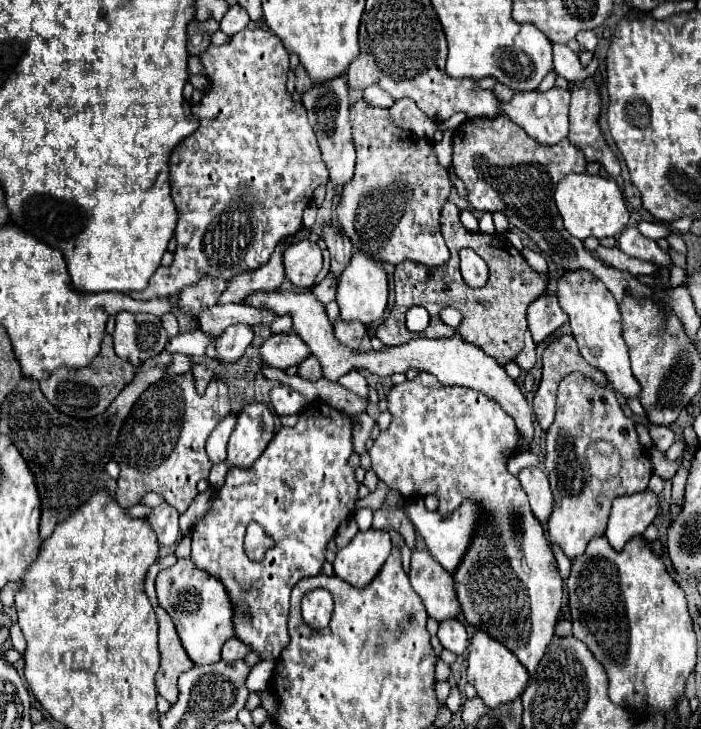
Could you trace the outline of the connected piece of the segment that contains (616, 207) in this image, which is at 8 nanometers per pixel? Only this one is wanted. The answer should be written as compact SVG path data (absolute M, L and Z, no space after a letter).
M587 173L567 175L555 189L555 203L563 217L565 229L581 241L587 237L597 237L597 239L617 237L623 233L629 221L629 211L625 207L617 183L611 177L603 175L587 175Z

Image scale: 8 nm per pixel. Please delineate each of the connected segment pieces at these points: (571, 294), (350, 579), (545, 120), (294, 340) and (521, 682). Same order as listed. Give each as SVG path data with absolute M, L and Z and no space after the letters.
M569 271L557 283L557 297L563 311L569 315L573 337L579 343L581 357L591 367L603 371L607 381L613 385L613 389L621 393L625 399L639 399L641 385L637 383L629 367L629 353L621 331L619 303L609 293L609 289L605 289L605 285L589 277L589 273L585 271Z
M359 531L351 543L339 549L333 567L345 583L361 589L373 581L391 553L391 541L385 531Z
M549 89L545 93L537 91L521 91L517 93L509 103L503 103L503 113L511 117L519 127L527 131L529 137L533 137L539 143L555 145L561 139L567 137L569 131L569 91L567 89Z
M279 333L263 341L263 345L259 347L259 355L263 365L267 367L287 369L309 357L309 347L295 333Z
M477 631L473 635L471 645L469 645L469 657L467 657L467 661L469 661L467 681L477 689L477 695L491 709L515 701L527 689L527 683L529 683L527 669L519 663L517 657L513 657L513 653L509 653L509 649L505 649L505 645L497 643L487 633Z

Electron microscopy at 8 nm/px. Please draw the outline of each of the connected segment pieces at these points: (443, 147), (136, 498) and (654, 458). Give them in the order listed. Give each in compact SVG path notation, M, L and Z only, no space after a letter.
M445 130L443 132L443 139L440 142L433 143L433 150L437 157L438 162L445 168L449 168L452 165L452 130Z
M191 371L165 377L157 385L151 385L133 405L113 451L113 459L121 467L115 493L117 503L125 509L137 505L147 491L153 491L163 495L169 505L183 513L199 493L197 481L207 479L211 471L205 441L229 413L231 399L227 385L217 379L211 379L205 395L195 391Z
M651 447L651 451L649 451L649 459L651 459L653 473L659 475L661 479L671 479L675 475L675 471L677 471L677 465L679 465L679 461L677 463L669 463L665 459L665 455L655 447Z

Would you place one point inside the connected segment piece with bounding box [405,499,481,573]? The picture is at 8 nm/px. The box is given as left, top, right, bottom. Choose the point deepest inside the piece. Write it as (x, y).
(445, 539)

